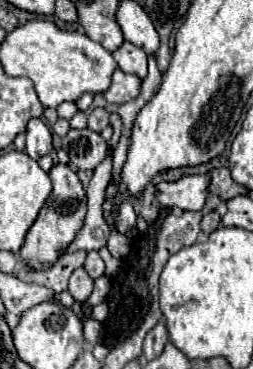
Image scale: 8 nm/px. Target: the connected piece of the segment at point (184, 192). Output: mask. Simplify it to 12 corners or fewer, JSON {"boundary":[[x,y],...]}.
{"boundary":[[210,176],[158,184],[166,208],[198,212],[210,196]]}

